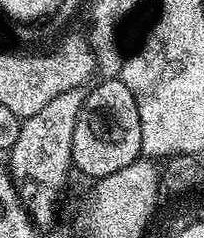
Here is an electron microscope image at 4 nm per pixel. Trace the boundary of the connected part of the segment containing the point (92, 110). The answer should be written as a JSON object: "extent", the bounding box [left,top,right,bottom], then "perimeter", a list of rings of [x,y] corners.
{"extent":[72,77,142,180],"perimeter":[[[121,77],[99,81],[99,86],[82,99],[82,107],[76,120],[76,132],[72,132],[73,169],[87,174],[90,180],[112,176],[120,168],[139,161],[142,154],[140,112],[136,108],[134,93],[123,84]]]}

